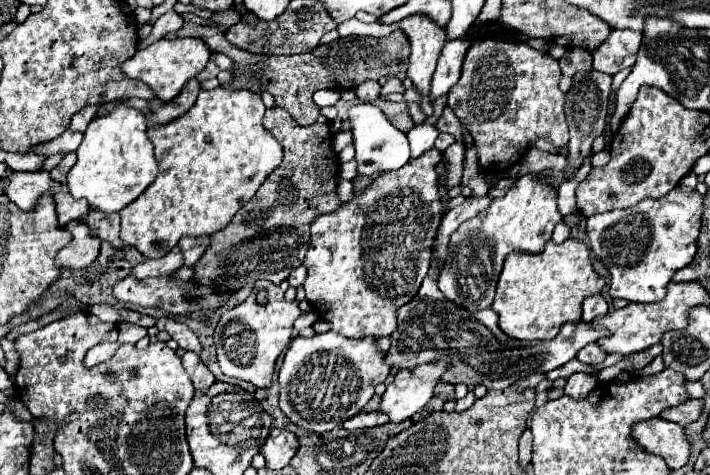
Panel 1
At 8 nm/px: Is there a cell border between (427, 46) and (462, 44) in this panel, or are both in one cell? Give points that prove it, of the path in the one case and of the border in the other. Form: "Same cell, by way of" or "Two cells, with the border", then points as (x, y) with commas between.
Two cells, with the border (433, 105), (430, 103), (429, 98), (432, 77), (435, 73), (437, 62), (441, 55), (441, 50), (443, 49), (443, 46), (448, 42), (448, 40)

